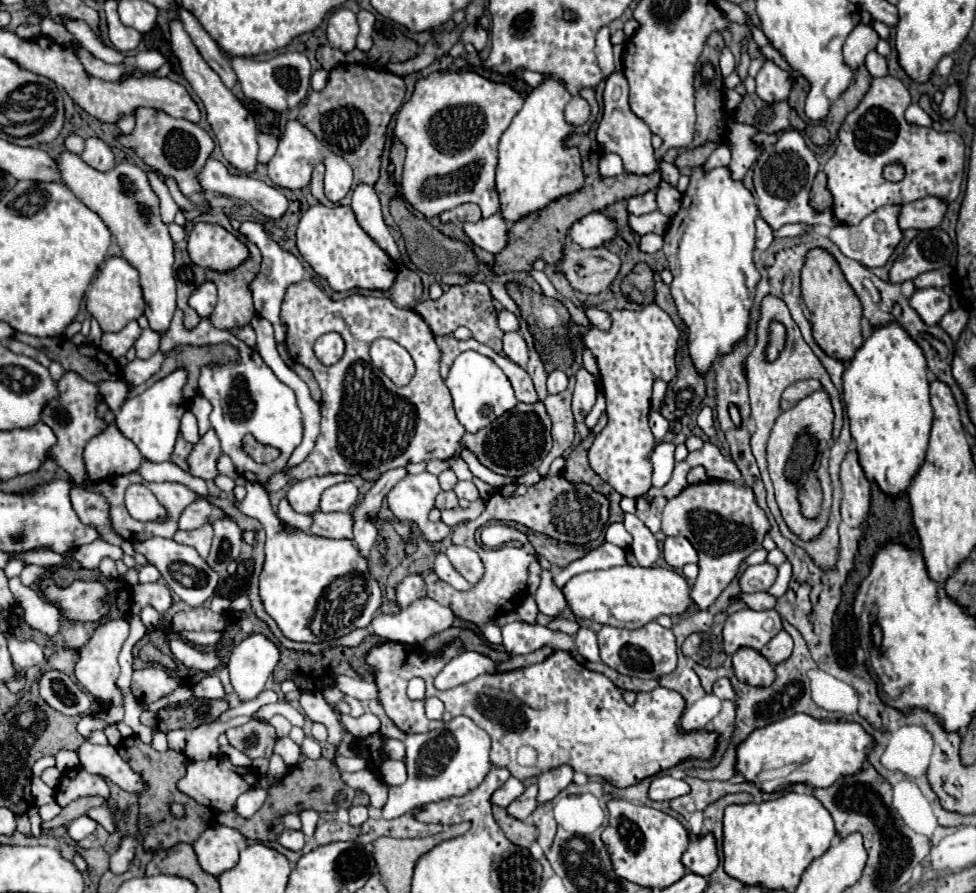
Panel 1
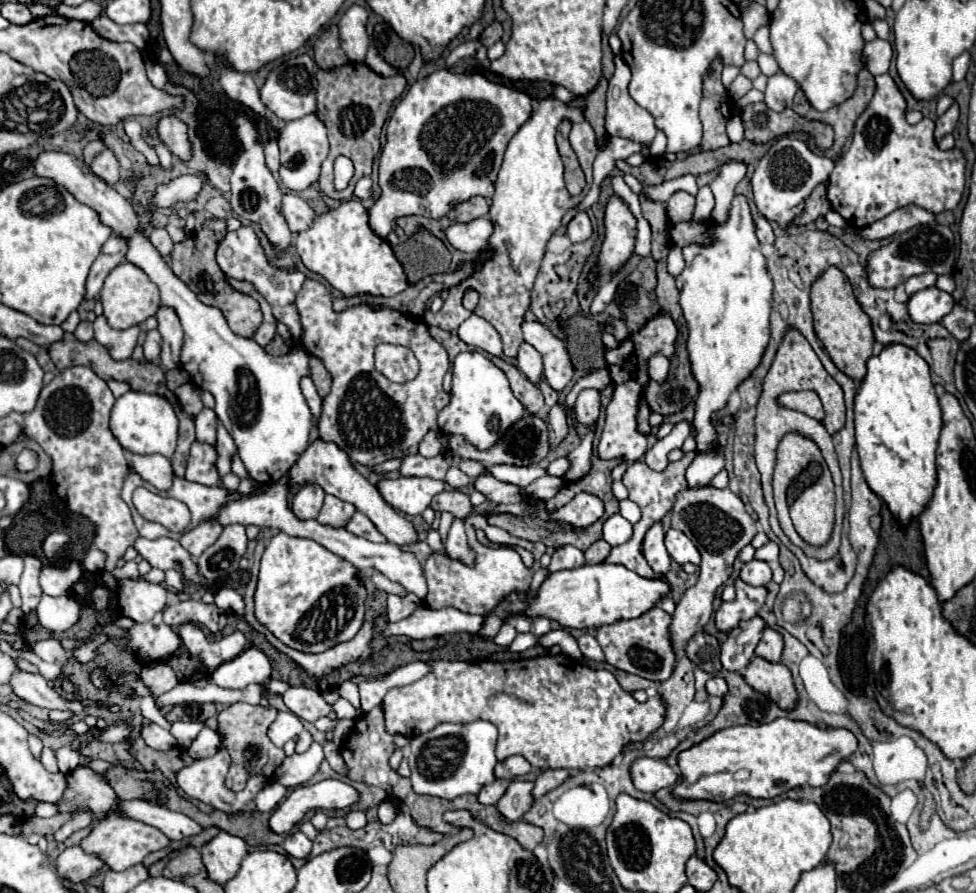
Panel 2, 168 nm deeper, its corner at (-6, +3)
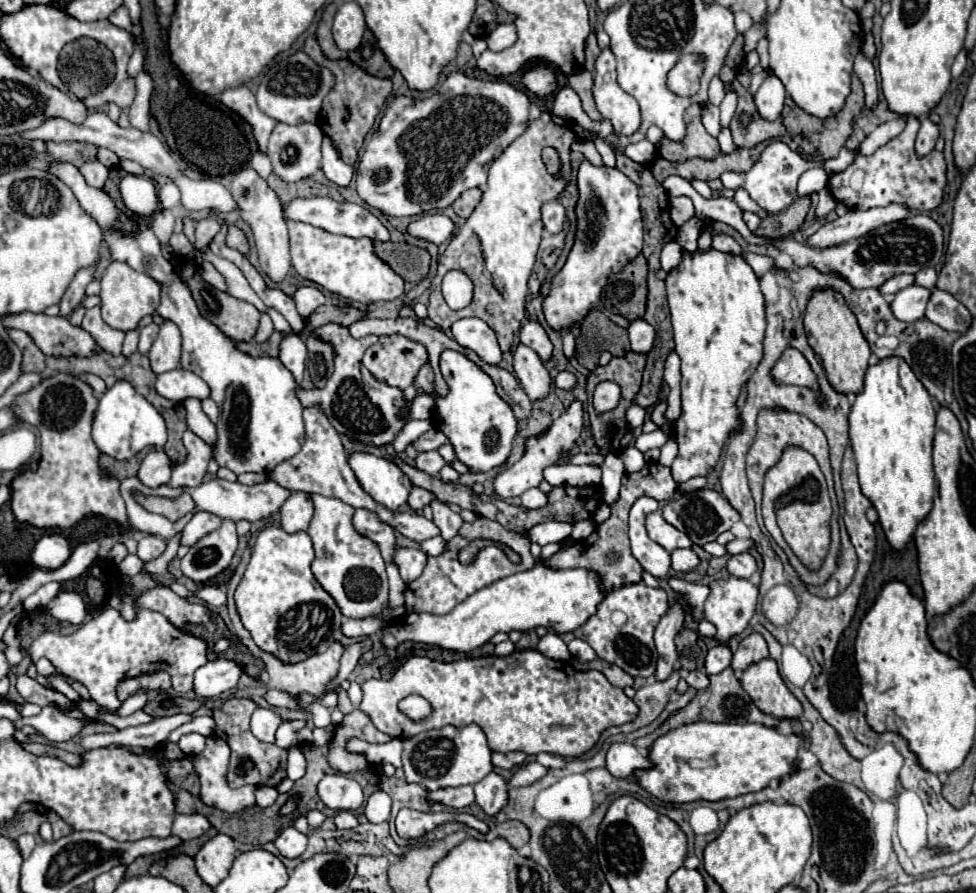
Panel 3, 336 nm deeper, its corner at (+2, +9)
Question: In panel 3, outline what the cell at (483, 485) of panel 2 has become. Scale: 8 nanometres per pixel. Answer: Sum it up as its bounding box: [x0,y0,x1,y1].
[494,401,584,499]

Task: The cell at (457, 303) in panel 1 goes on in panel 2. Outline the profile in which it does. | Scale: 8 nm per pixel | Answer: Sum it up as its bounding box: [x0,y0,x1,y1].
[424,97,598,357]

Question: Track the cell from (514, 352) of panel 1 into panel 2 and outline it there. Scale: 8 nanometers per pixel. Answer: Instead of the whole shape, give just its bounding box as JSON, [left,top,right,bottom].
[518,343,542,383]

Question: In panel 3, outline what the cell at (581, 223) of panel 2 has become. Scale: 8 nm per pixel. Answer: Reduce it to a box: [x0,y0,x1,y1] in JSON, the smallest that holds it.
[542,201,564,233]

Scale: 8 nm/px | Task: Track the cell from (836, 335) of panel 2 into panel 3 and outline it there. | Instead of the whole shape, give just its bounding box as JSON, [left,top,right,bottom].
[804,289,870,395]

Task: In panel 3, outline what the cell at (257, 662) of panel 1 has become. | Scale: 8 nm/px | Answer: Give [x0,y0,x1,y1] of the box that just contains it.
[194,659,242,697]

